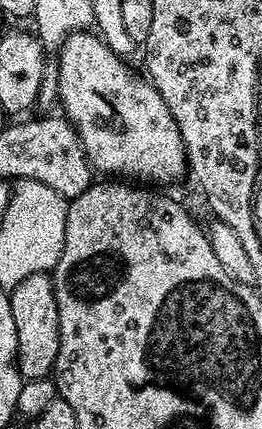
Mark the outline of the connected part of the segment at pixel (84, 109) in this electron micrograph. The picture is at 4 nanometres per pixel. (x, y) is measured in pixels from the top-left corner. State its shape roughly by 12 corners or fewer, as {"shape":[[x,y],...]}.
{"shape":[[94,32],[57,52],[59,101],[92,170],[188,172],[177,119]]}

